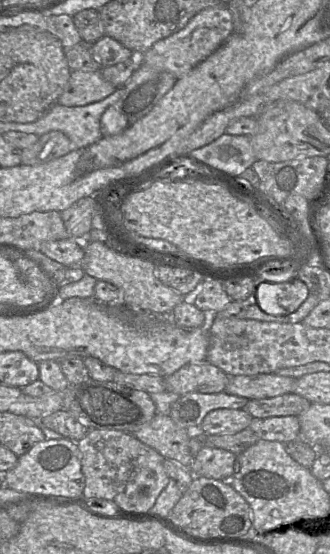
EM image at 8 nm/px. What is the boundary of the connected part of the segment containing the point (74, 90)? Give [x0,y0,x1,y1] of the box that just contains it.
[57,70,116,107]

